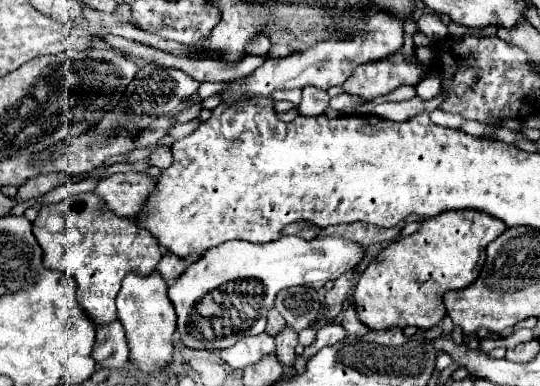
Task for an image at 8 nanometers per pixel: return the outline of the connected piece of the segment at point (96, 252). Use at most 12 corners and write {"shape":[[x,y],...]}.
{"shape":[[94,192],[42,206],[44,266],[74,276],[98,326],[158,240]]}

